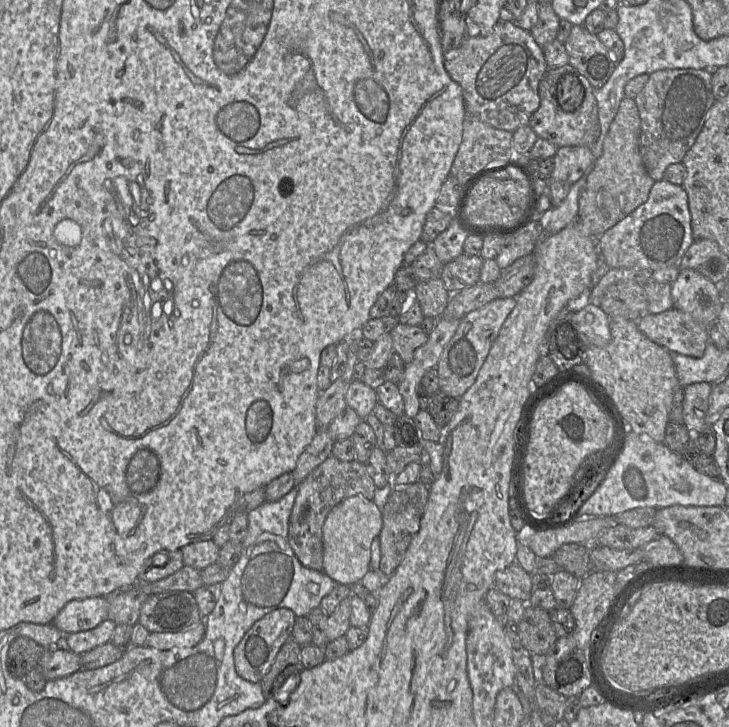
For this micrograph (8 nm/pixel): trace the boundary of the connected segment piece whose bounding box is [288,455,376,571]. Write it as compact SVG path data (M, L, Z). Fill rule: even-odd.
M330 455L297 485L288 523L288 543L295 556L305 567L323 570L323 525L333 507L346 498L363 496L372 500L376 487L365 465L357 460L341 461Z

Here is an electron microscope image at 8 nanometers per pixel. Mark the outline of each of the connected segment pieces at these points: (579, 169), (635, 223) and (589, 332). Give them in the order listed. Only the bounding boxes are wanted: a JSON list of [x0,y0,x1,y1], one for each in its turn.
[[550,146,594,185],[597,181,694,272],[572,303,611,346]]

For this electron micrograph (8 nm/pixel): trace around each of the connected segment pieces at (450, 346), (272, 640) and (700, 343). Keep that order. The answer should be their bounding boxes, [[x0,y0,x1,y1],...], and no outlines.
[[435,298,516,398],[234,608,296,683],[637,308,709,358]]

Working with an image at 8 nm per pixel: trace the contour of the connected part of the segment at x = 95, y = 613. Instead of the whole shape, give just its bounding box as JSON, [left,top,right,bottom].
[54,596,109,634]

